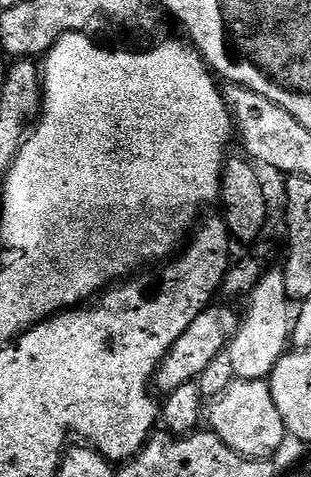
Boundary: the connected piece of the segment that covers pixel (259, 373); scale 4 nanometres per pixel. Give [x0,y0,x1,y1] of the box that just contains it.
[226,272,294,381]

